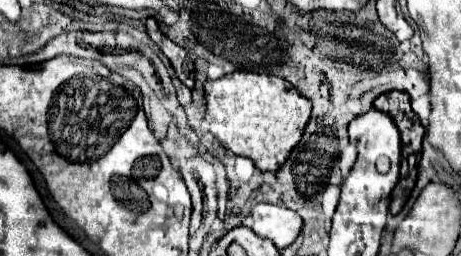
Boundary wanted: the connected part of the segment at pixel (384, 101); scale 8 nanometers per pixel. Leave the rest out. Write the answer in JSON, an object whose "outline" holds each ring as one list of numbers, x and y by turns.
{"outline":[[399,90,385,92,379,98,375,98,373,106,393,118,393,122,397,124,399,132,405,138,407,148,421,150,425,130,419,122,419,116,411,110,411,100,409,100,407,92,399,92]]}

